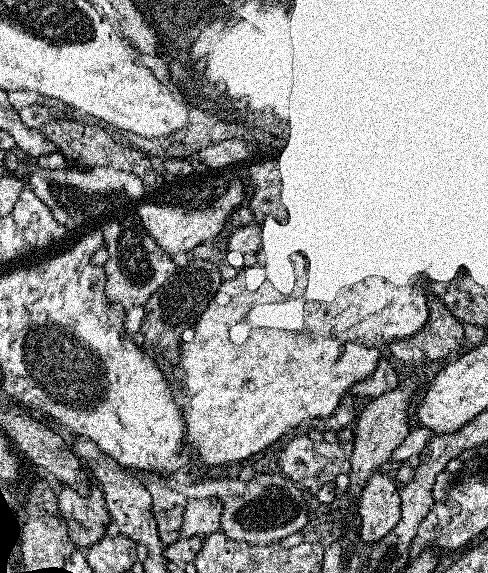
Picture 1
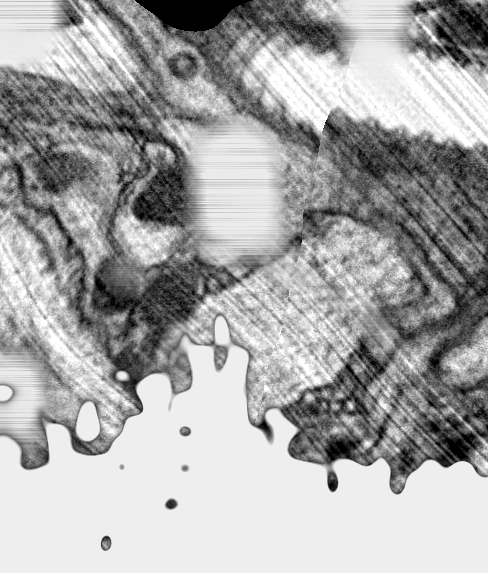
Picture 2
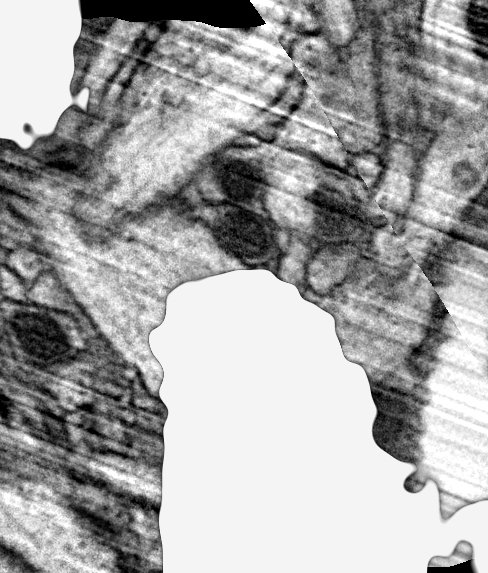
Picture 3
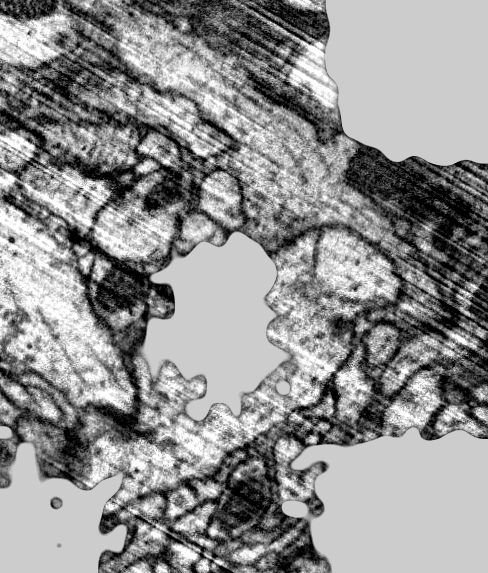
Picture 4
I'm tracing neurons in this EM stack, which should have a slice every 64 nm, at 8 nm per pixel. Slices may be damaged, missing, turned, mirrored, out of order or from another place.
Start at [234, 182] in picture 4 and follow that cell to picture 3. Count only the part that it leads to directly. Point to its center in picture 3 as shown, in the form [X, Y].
[328, 267]

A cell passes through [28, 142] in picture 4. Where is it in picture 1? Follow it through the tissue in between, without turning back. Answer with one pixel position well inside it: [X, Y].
[0, 197]

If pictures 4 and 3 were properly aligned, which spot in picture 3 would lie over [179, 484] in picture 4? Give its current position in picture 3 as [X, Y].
[47, 265]

